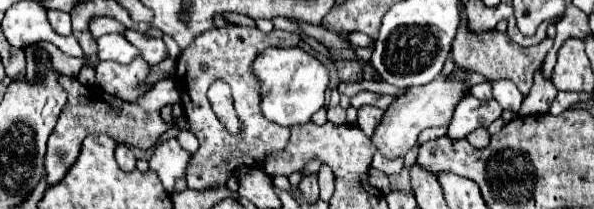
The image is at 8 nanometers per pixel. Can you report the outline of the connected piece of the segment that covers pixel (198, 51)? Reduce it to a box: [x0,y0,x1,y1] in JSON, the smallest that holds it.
[174,26,300,190]

